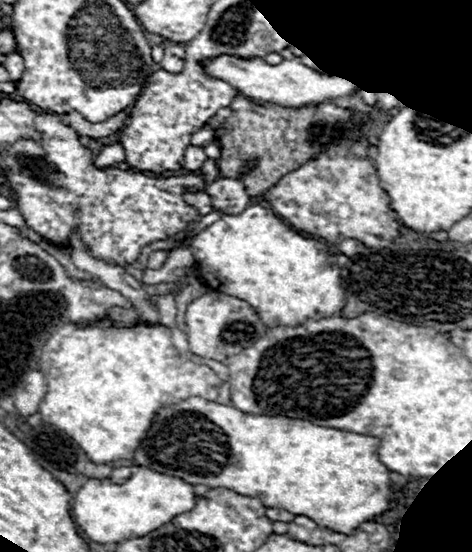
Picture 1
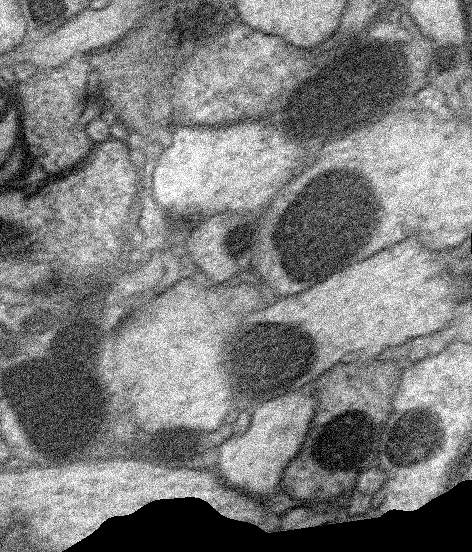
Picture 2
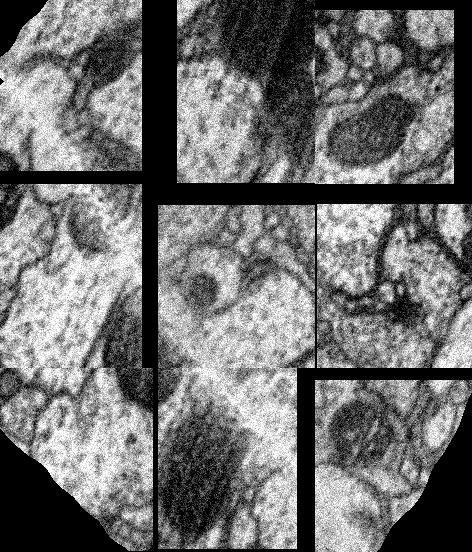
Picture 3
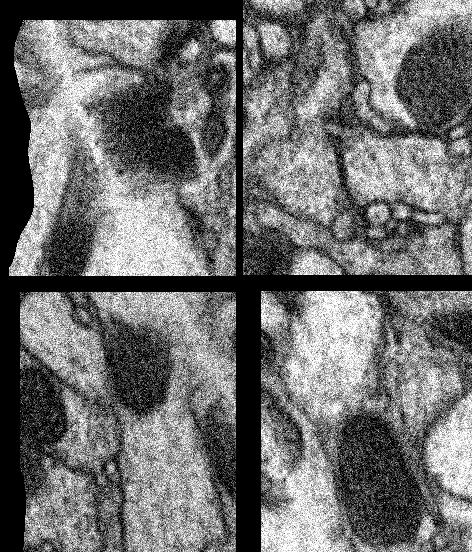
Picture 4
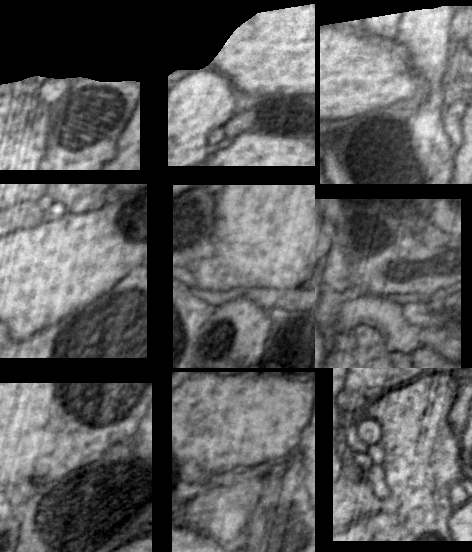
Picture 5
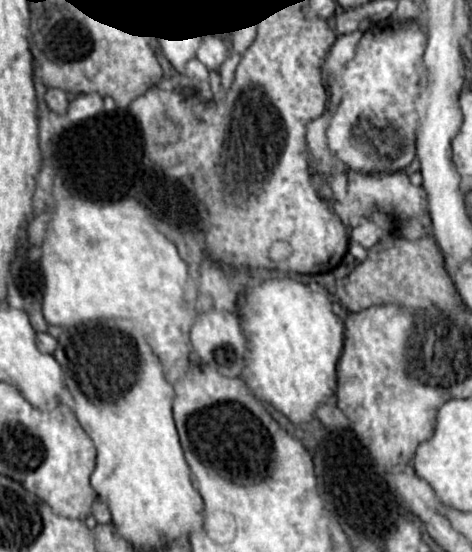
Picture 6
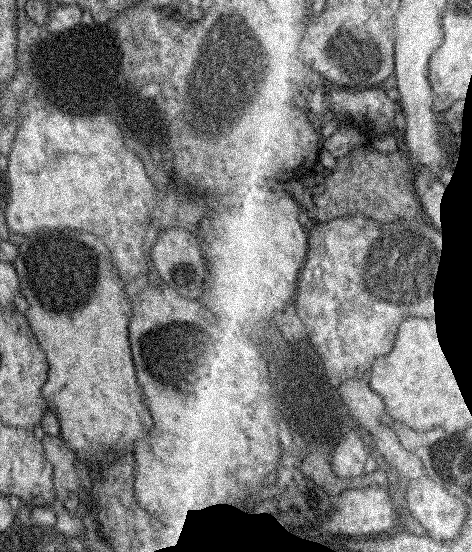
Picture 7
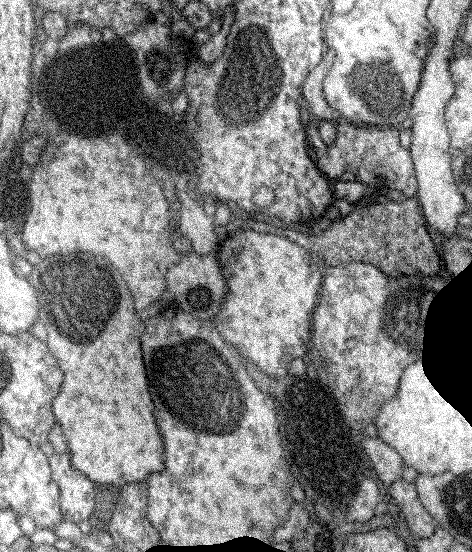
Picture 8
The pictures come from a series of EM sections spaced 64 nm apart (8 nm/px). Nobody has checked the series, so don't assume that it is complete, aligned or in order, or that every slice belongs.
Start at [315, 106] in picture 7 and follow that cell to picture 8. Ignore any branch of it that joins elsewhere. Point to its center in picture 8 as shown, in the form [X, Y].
[328, 131]

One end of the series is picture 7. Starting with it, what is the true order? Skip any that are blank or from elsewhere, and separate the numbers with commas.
7, 6, 8, 3, 2, 1, 4, 5

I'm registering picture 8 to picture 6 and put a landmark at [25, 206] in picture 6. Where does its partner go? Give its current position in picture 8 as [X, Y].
[14, 129]

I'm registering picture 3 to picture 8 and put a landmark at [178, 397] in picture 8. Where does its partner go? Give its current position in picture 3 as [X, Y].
[125, 344]

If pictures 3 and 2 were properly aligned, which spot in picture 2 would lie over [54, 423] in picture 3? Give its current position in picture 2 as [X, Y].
[446, 230]

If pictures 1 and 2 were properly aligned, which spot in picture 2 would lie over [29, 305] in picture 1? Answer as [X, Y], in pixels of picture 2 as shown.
[64, 349]

